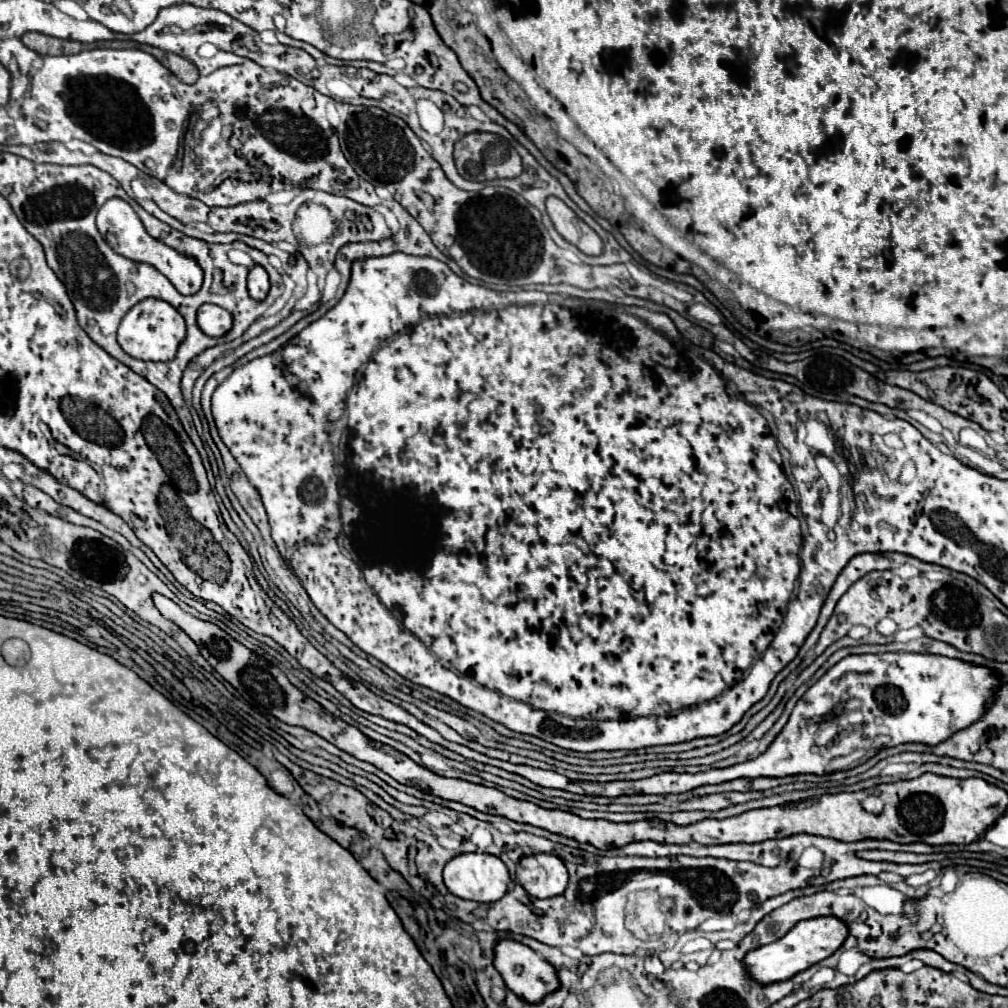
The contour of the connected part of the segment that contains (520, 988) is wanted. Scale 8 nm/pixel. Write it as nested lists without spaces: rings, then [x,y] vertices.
[[[500,939],[494,947],[494,967],[506,981],[506,985],[524,1001],[538,1003],[544,995],[558,989],[558,975],[550,963],[546,963],[542,957],[538,957],[530,947],[514,941],[514,939]]]

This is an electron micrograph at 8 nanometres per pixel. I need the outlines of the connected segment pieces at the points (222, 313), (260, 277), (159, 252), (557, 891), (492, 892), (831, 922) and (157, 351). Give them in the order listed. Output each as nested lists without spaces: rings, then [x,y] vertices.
[[[204,303],[198,309],[198,327],[210,337],[222,337],[232,329],[232,315],[214,303]]]
[[[256,265],[250,269],[250,275],[248,275],[248,291],[250,291],[250,297],[252,299],[264,299],[266,293],[270,289],[270,281],[268,281],[268,273]]]
[[[108,199],[100,211],[98,211],[98,217],[96,217],[96,225],[98,225],[98,231],[102,233],[102,237],[106,239],[106,243],[120,255],[132,259],[132,261],[146,261],[146,263],[152,263],[160,273],[164,273],[170,283],[176,287],[176,289],[185,295],[193,295],[197,293],[204,281],[204,275],[202,275],[202,269],[198,267],[198,261],[190,255],[182,255],[178,251],[174,251],[172,247],[166,247],[164,243],[152,239],[140,217],[136,215],[136,211],[124,201],[124,199]]]
[[[538,853],[524,857],[516,869],[518,883],[538,899],[562,895],[568,887],[568,869],[560,857],[552,853]]]
[[[462,853],[450,859],[444,867],[444,883],[450,893],[454,893],[460,899],[470,899],[470,901],[480,901],[480,903],[492,903],[504,897],[508,889],[508,869],[506,865],[486,853]]]
[[[836,917],[806,919],[806,921],[800,921],[796,927],[792,927],[784,937],[776,939],[774,943],[768,943],[768,945],[748,951],[742,959],[742,963],[746,967],[748,977],[754,979],[756,983],[760,983],[760,985],[778,983],[778,981],[792,979],[796,973],[830,957],[836,949],[842,947],[846,937],[848,937],[848,927],[846,927],[846,923],[842,923]]]
[[[144,299],[136,303],[122,319],[118,327],[118,343],[120,347],[142,361],[170,361],[174,359],[178,345],[186,337],[186,325],[182,315],[166,301],[160,299]]]

